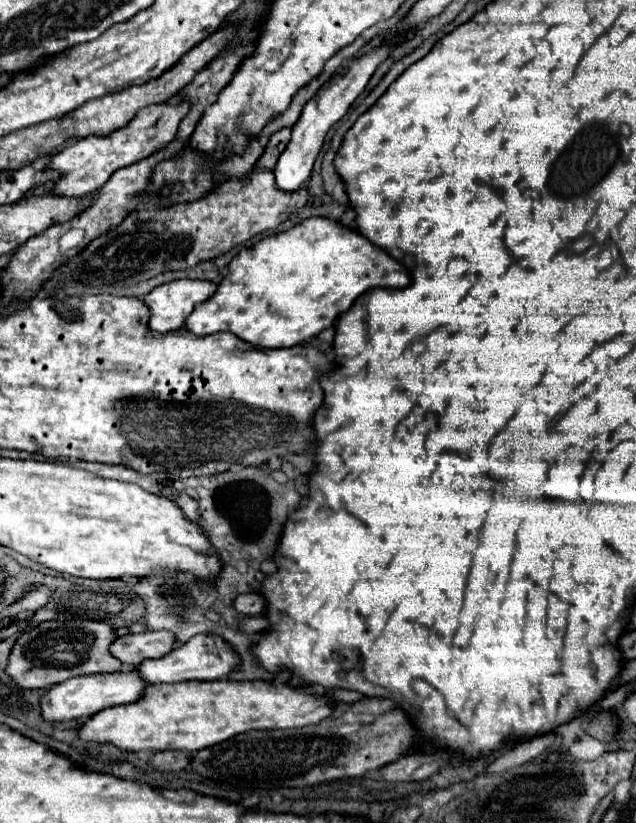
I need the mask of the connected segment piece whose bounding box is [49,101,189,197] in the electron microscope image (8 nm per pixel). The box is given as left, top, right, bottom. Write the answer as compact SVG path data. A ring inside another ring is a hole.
M161 103L161 105L151 105L147 109L141 109L125 127L115 129L109 133L109 137L85 137L79 141L69 141L61 153L53 157L53 163L49 167L57 169L63 173L63 177L55 185L57 195L67 195L67 197L85 197L89 193L95 193L101 189L109 177L127 165L133 165L151 153L163 149L167 143L171 143L177 135L179 121L187 115L189 103Z

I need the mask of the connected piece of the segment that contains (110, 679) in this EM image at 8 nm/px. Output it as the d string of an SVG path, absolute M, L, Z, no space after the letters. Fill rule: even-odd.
M133 669L133 671L117 671L117 673L99 673L99 675L83 675L75 679L67 679L59 685L53 685L47 691L47 701L43 701L43 717L47 721L71 721L71 719L89 719L101 709L113 705L125 705L139 701L149 683Z

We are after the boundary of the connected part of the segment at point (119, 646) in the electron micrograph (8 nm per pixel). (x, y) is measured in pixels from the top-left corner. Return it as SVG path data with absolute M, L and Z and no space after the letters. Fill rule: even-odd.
M147 631L147 633L131 633L119 637L111 645L111 655L123 661L125 665L137 667L145 659L159 659L171 653L175 647L175 635L169 631Z

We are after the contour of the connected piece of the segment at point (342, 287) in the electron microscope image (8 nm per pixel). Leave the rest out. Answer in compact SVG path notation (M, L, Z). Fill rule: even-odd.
M309 217L289 231L269 235L253 247L243 247L233 257L229 275L219 283L217 293L209 301L199 303L187 317L187 329L195 335L231 331L239 339L263 349L293 347L303 339L331 327L341 313L349 311L349 307L361 293L375 287L403 289L409 283L411 275L407 267L389 257L389 253L385 253L381 247L373 245L357 229L345 227L329 217Z

